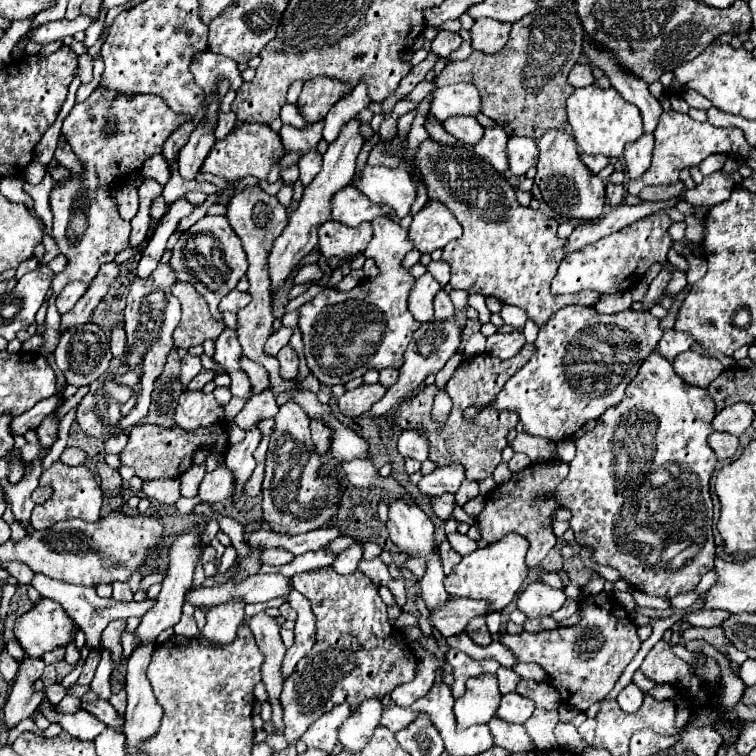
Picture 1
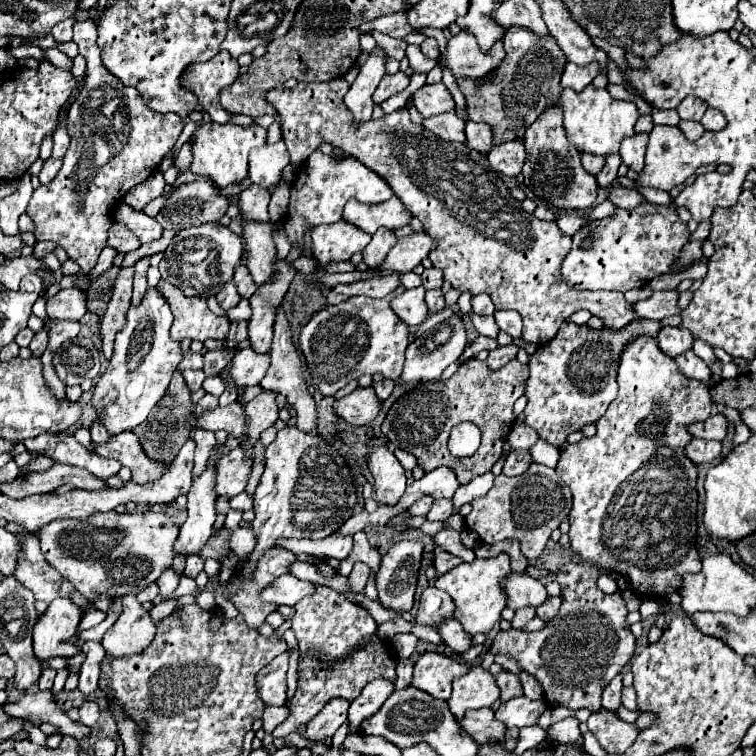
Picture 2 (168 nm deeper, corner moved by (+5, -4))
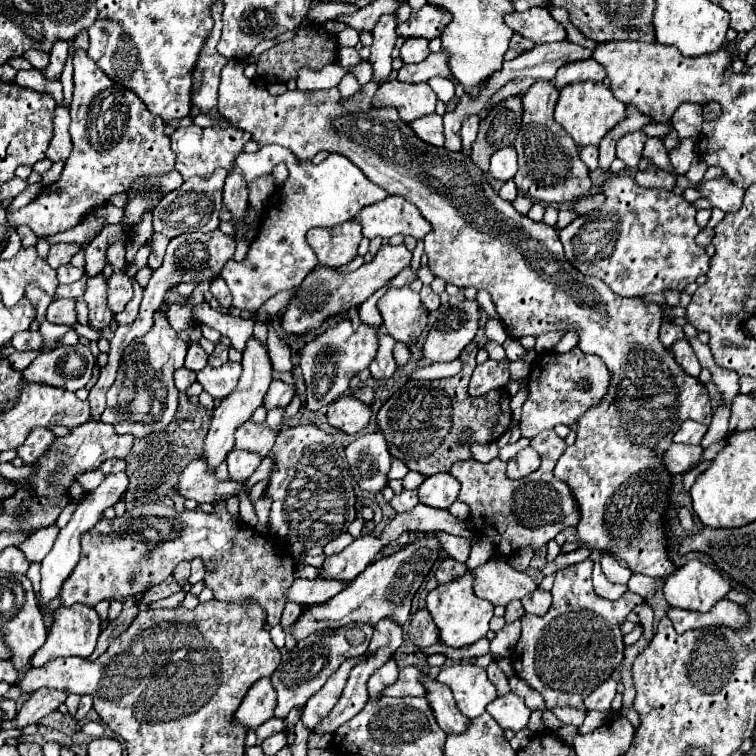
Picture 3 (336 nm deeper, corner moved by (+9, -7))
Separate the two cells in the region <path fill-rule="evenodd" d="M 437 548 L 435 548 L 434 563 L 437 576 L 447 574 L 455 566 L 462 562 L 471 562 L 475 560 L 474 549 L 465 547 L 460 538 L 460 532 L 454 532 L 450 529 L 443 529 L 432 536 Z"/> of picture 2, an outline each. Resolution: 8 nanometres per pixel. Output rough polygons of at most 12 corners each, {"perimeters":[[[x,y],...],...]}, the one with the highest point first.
{"perimeters":[[[443,529],[432,536],[445,552],[475,560],[474,549],[465,547],[460,532]],[[439,546],[434,550],[437,576],[447,574],[462,563]]]}

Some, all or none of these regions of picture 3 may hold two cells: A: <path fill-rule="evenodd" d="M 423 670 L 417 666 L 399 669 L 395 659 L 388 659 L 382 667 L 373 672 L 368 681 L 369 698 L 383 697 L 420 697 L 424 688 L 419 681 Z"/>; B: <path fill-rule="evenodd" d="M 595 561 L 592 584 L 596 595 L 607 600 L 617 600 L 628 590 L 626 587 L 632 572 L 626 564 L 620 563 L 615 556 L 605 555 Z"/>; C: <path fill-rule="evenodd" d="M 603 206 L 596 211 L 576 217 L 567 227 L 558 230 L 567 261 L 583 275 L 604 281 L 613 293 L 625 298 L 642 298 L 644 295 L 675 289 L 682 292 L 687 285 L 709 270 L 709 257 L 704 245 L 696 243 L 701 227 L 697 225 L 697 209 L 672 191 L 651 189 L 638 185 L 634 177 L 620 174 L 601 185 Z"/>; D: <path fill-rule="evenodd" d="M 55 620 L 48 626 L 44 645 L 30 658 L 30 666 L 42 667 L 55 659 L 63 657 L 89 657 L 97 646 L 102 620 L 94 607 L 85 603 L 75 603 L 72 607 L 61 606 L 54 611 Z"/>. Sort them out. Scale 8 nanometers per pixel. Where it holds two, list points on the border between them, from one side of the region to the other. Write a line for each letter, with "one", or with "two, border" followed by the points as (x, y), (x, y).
A: two, border (400, 669), (395, 680), (386, 686), (379, 693), (380, 695)
B: two, border (600, 562), (602, 572), (611, 582), (625, 584)
C: one
D: one

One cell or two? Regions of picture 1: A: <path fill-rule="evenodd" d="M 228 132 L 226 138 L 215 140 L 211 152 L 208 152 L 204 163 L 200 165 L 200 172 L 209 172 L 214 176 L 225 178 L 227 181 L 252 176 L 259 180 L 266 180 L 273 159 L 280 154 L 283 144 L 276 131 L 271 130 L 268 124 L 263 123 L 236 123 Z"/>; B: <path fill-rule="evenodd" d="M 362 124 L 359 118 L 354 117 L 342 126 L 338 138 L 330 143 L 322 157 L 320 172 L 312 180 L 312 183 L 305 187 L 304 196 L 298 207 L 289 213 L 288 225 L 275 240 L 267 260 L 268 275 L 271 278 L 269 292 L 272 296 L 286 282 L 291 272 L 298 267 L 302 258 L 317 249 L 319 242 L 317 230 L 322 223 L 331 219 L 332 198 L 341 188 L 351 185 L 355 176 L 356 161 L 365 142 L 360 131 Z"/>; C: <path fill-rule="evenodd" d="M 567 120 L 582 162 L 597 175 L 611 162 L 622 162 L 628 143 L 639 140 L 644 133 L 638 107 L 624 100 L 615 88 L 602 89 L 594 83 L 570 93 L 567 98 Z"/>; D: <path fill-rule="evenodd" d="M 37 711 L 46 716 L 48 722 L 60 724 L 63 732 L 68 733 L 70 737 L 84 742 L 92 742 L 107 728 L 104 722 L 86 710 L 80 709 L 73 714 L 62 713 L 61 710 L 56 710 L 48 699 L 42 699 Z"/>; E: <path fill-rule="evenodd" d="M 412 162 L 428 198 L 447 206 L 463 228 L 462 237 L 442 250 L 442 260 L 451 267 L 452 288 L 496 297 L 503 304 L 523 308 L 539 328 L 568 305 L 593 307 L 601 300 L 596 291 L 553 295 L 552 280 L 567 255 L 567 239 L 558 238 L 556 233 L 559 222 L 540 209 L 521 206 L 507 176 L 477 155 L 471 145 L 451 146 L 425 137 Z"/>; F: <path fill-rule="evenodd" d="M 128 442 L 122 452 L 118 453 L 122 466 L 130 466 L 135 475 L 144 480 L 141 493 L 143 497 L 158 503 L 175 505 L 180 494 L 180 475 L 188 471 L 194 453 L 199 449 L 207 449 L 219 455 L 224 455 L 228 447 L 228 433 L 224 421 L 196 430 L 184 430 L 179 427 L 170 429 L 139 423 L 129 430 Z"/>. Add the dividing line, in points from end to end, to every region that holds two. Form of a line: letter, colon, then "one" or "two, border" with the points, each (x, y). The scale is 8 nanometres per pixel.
A: one
B: one
C: two, border (580, 153), (602, 154), (612, 161)
D: one
E: one
F: two, border (178, 478), (168, 477), (144, 480)

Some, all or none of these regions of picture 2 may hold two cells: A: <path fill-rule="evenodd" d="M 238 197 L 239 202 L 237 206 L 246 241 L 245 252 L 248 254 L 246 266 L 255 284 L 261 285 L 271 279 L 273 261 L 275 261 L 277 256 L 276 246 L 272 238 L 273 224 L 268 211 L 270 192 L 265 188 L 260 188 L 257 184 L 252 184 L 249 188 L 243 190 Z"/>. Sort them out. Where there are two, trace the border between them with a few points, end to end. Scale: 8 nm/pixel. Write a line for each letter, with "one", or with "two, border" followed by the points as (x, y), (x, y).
A: two, border (242, 221), (257, 222), (271, 223)

